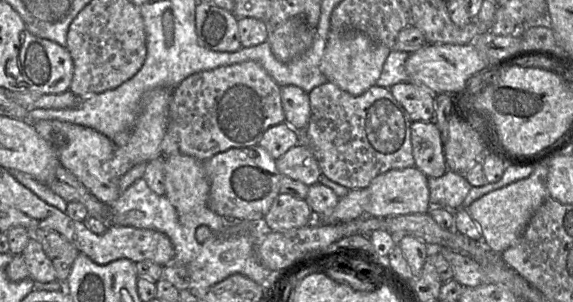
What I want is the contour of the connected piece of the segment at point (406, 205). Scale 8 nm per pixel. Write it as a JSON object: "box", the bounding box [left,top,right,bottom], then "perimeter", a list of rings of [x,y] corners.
{"box":[367,167,431,218],"perimeter":[[[417,167],[391,169],[375,177],[368,186],[370,202],[367,215],[386,218],[389,216],[424,214],[431,211],[428,177]]]}

